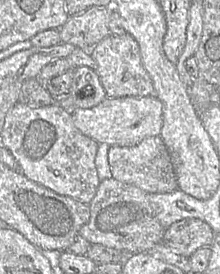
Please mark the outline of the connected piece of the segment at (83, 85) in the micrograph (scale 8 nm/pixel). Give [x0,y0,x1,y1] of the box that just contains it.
[69,66,107,109]

